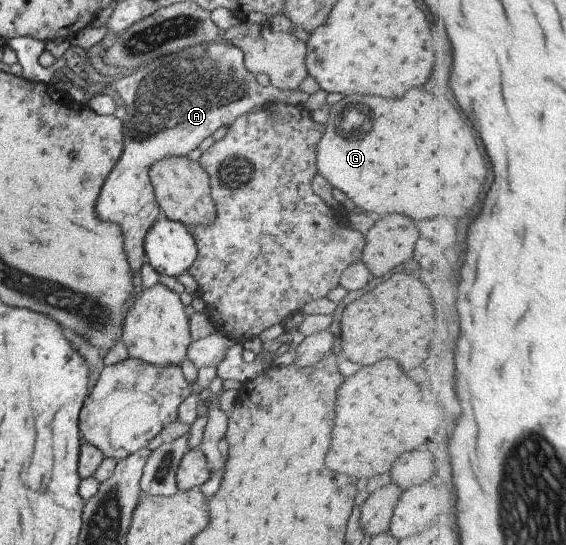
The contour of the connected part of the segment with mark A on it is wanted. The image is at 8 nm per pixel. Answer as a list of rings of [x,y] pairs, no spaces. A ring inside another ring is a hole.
[[[226,40],[193,44],[191,49],[175,52],[174,55],[153,58],[145,67],[116,77],[112,88],[123,100],[126,108],[126,116],[122,120],[123,149],[99,190],[95,201],[95,215],[97,219],[113,221],[123,227],[123,249],[131,273],[137,273],[137,269],[145,262],[143,238],[161,213],[148,178],[148,169],[152,163],[169,156],[189,155],[190,151],[215,129],[219,129],[221,125],[230,126],[235,118],[245,114],[251,107],[261,108],[266,102],[303,106],[309,96],[299,88],[280,90],[271,85],[259,86],[255,76],[244,66],[243,54]]]

